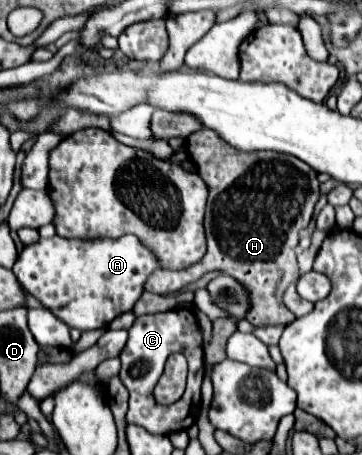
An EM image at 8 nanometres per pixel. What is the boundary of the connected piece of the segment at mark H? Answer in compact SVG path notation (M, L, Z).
M203 128L187 138L187 152L191 154L193 162L201 170L201 178L205 180L209 188L209 198L207 198L207 210L205 210L205 234L207 234L207 252L205 256L193 264L191 268L183 272L167 272L167 270L157 270L155 282L147 282L149 292L157 294L171 294L177 290L183 290L187 284L199 280L203 274L211 270L219 270L223 274L235 276L245 288L249 290L251 296L251 310L247 314L247 320L253 326L287 326L295 320L295 316L285 308L283 304L283 292L291 282L297 280L299 276L299 266L297 266L297 242L299 242L299 232L307 228L315 202L319 200L319 182L317 182L317 172L309 166L303 164L303 160L279 152L265 152L265 150L255 150L255 152L241 152L227 142L223 142L213 130Z

